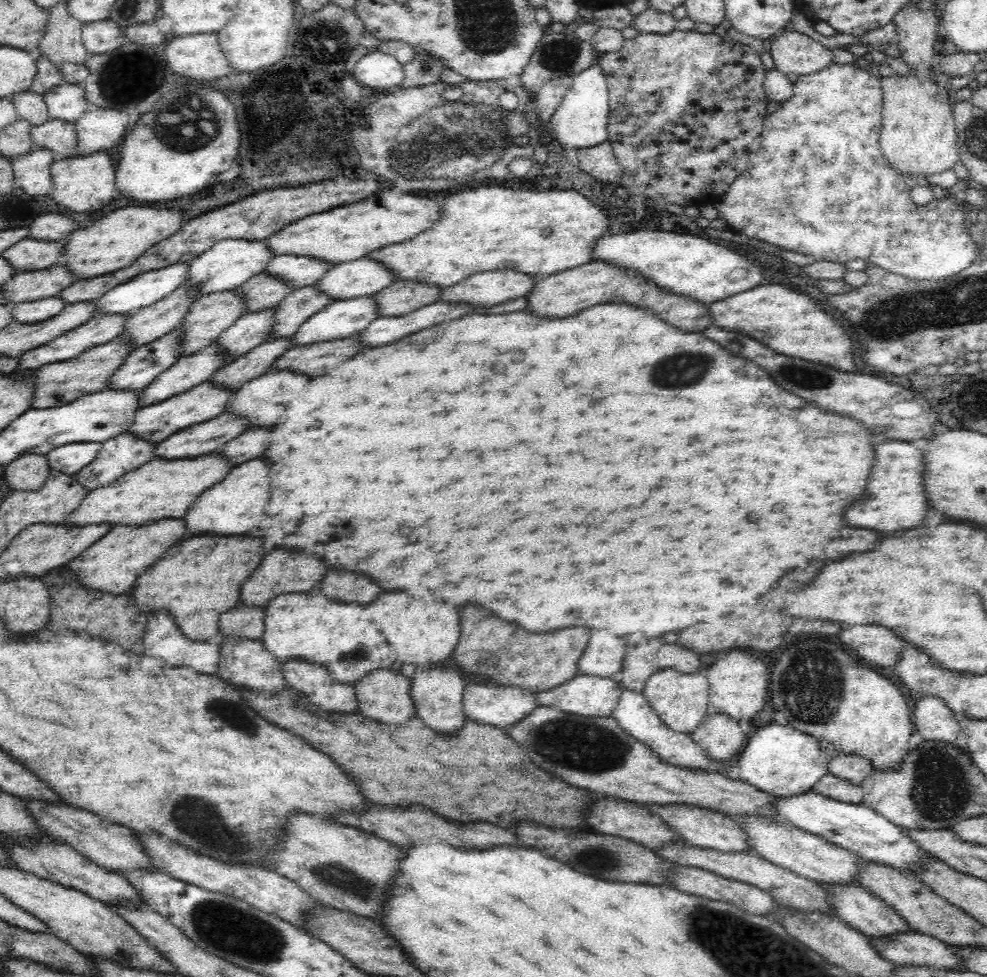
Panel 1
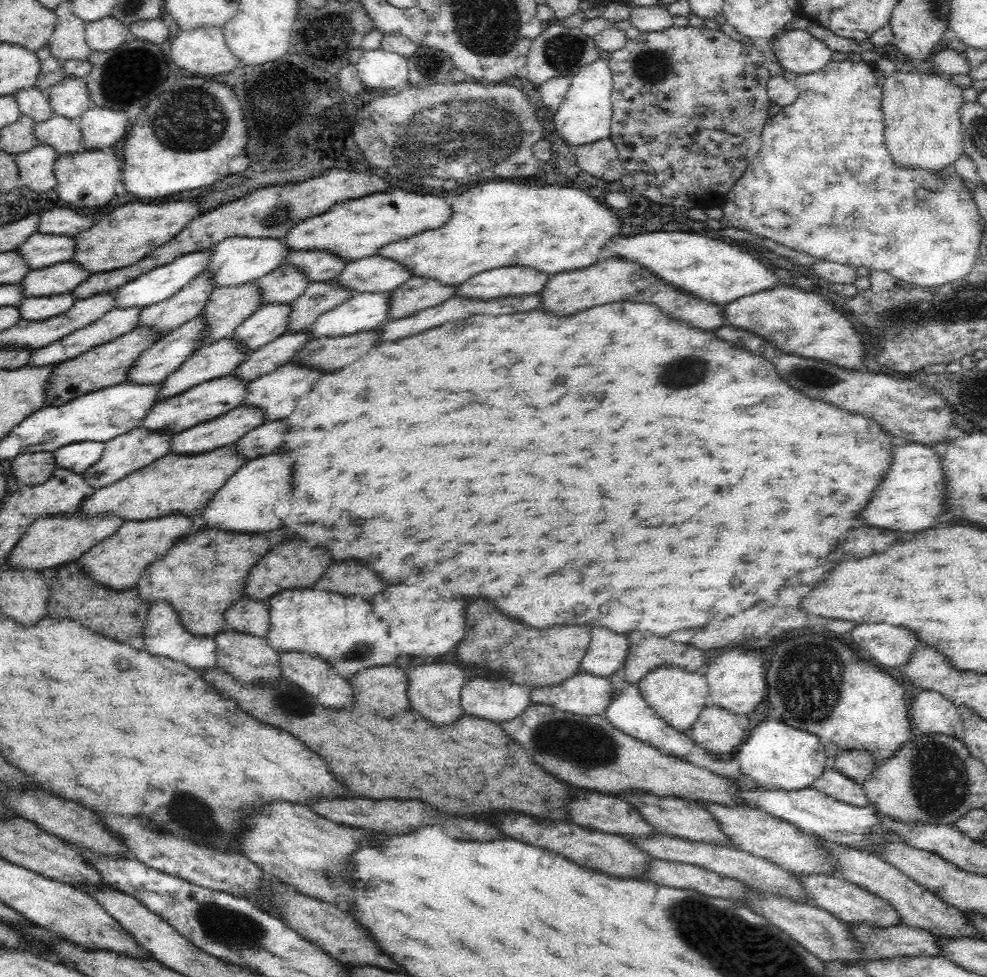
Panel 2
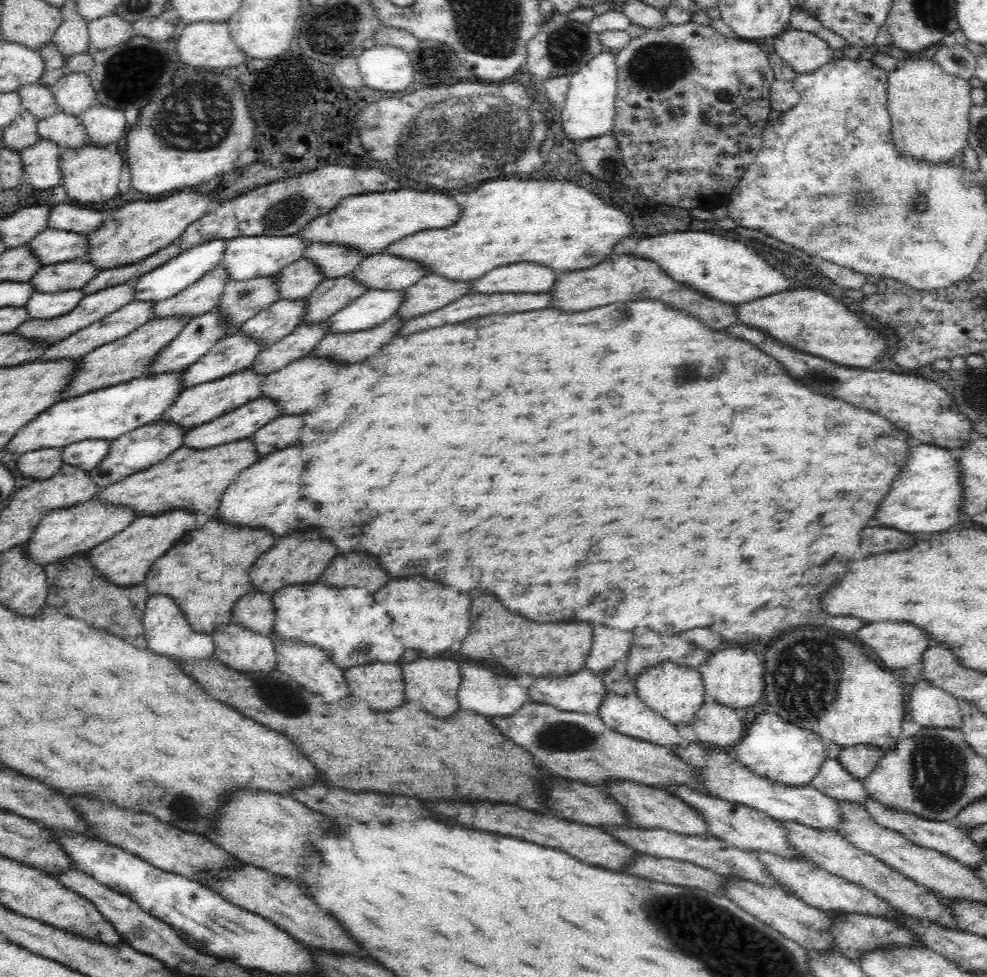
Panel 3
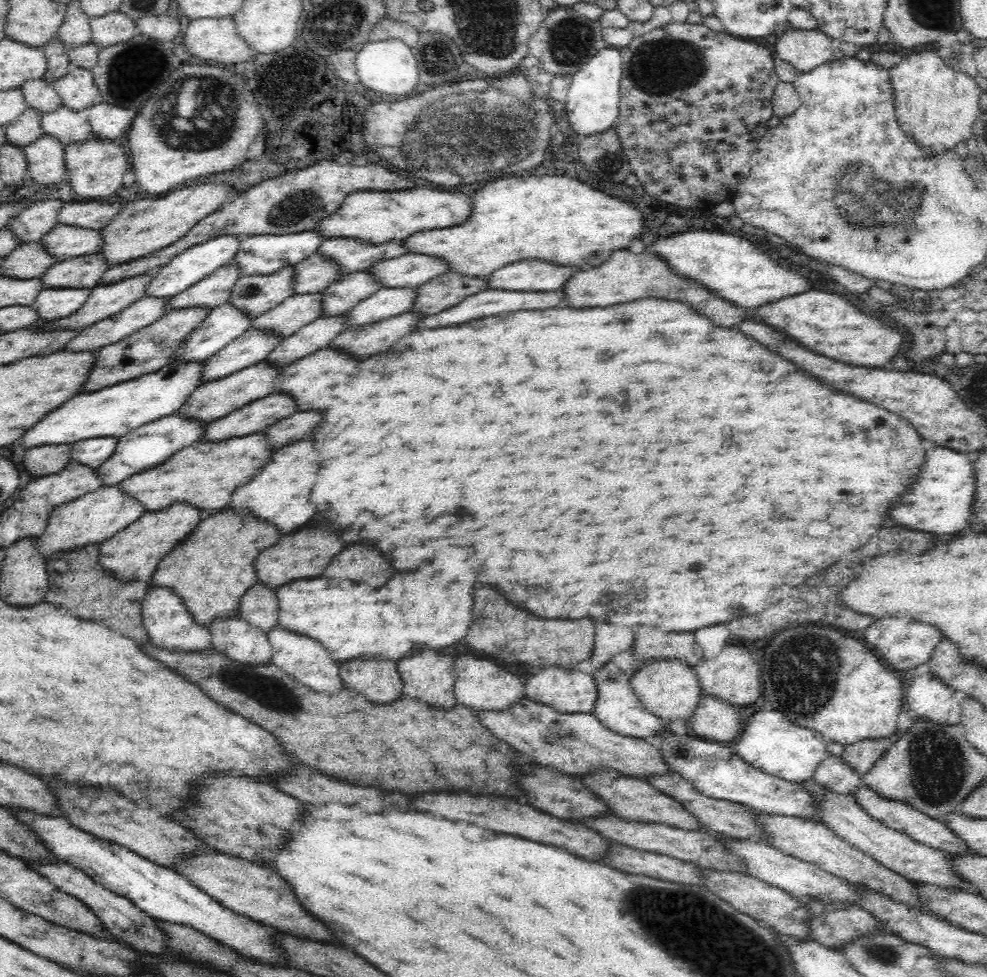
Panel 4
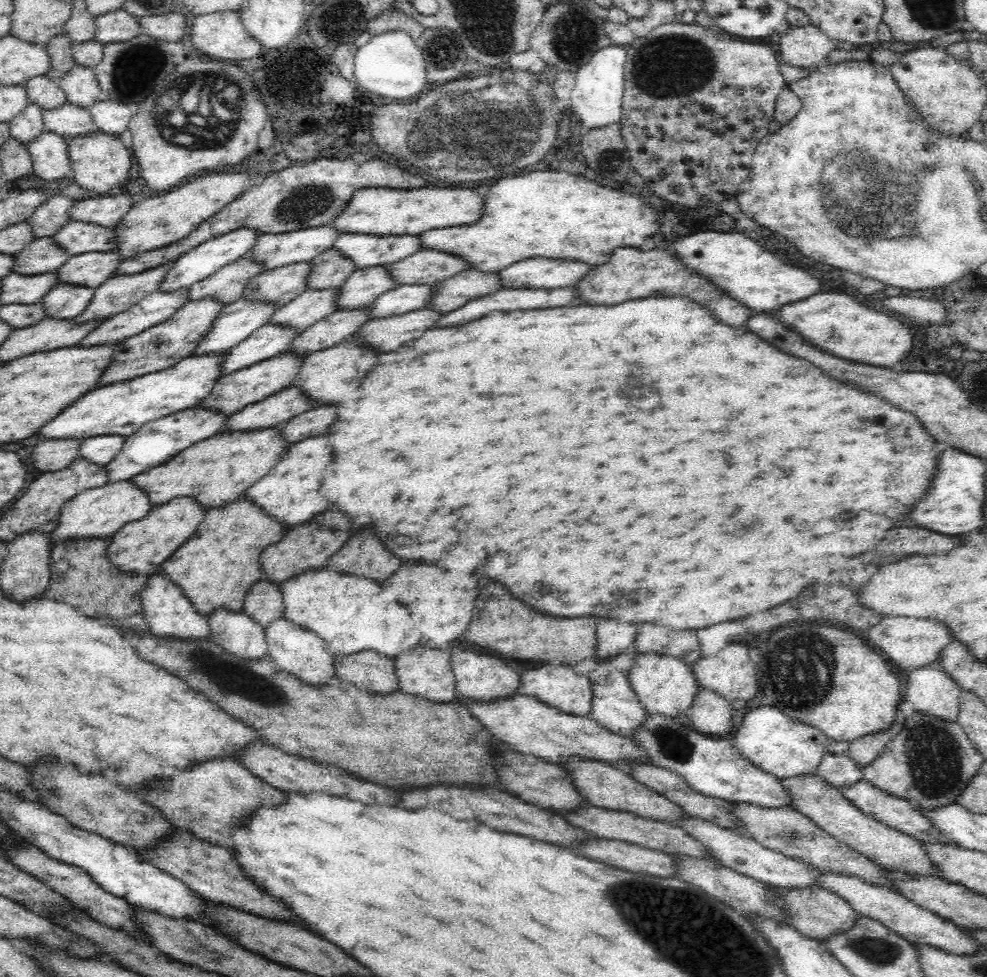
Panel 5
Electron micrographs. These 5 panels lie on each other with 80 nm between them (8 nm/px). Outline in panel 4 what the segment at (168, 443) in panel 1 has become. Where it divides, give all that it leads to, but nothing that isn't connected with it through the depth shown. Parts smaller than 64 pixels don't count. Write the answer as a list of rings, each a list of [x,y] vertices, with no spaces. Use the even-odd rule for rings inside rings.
[[[276,391],[260,400],[248,403],[230,414],[212,421],[203,433],[202,442],[218,442],[266,430],[278,420],[294,414],[299,406],[287,392]]]

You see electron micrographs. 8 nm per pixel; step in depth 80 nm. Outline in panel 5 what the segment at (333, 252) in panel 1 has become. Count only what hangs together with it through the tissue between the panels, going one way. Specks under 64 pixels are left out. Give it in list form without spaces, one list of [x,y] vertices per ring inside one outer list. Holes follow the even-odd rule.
[[[366,187],[356,191],[345,211],[333,221],[338,232],[352,234],[422,234],[427,230],[476,222],[484,212],[484,198],[474,190],[460,187],[398,189]]]

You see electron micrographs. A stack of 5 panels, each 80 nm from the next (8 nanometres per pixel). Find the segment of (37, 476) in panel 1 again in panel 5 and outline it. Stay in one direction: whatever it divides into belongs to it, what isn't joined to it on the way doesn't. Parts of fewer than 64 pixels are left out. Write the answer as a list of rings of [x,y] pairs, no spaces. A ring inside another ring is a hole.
[[[56,438],[40,442],[31,456],[34,468],[43,473],[68,468],[79,455],[80,443],[78,438]]]

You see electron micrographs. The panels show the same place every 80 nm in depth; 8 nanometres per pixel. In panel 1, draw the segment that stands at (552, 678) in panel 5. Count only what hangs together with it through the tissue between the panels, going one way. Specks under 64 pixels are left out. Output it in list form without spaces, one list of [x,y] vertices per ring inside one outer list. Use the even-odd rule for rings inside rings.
[[[579,674],[565,684],[536,692],[536,704],[587,717],[610,717],[618,704],[620,686],[610,678]]]

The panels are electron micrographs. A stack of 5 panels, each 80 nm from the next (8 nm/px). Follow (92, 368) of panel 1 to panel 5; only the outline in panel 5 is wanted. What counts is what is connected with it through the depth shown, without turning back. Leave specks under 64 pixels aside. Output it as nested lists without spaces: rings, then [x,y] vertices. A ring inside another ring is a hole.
[[[211,296],[190,300],[180,310],[177,310],[172,318],[118,342],[115,346],[113,363],[108,370],[104,371],[99,380],[99,386],[132,380],[145,374],[167,370],[183,358],[192,356],[226,305],[226,302],[216,300]]]

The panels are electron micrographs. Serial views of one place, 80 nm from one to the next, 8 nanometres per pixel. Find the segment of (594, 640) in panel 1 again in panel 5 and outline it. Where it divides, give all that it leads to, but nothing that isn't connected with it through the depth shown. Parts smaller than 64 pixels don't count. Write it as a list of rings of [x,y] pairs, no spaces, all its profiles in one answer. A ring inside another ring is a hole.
[[[600,618],[596,632],[598,642],[595,657],[600,660],[626,652],[628,644],[635,642],[636,634],[638,634],[636,624],[622,624],[616,620]]]

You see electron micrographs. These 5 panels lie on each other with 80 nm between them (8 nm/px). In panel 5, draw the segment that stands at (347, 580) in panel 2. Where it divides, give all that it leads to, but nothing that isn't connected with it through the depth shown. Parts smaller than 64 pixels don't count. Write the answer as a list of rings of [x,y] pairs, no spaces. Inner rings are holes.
[[[360,530],[328,558],[325,568],[338,573],[362,574],[364,578],[382,582],[400,568],[400,558],[388,552],[370,530]]]

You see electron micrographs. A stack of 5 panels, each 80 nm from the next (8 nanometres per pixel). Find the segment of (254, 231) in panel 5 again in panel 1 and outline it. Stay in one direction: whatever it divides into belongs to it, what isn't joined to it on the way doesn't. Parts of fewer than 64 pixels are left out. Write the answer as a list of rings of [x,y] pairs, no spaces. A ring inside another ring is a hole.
[[[178,262],[163,269],[139,274],[131,281],[104,293],[97,301],[97,314],[127,314],[166,298],[187,282],[189,262]]]

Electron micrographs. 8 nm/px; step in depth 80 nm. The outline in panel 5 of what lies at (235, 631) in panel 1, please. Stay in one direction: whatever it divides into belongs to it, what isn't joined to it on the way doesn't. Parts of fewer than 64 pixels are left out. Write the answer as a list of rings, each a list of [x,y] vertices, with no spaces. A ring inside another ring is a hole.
[[[265,578],[259,581],[248,591],[243,612],[263,627],[281,618],[284,615],[284,603],[279,585]]]

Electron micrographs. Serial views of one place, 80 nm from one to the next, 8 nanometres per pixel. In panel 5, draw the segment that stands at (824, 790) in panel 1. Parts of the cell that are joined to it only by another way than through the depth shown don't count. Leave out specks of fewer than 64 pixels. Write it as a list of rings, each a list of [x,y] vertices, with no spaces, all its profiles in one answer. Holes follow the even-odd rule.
[[[826,753],[812,774],[822,777],[828,784],[840,787],[863,779],[861,768],[856,760],[846,754]]]

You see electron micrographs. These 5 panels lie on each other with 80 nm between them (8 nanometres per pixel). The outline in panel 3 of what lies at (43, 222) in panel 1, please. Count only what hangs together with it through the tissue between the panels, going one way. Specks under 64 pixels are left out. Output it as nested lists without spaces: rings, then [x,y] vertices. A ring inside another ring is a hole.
[[[58,203],[51,210],[48,229],[69,230],[90,234],[103,225],[106,212],[90,208],[90,205]]]

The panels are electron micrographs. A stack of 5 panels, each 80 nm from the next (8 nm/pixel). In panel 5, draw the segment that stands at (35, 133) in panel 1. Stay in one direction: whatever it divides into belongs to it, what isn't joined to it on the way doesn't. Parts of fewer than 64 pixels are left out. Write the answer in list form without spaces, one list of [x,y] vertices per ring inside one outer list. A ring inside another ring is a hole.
[[[66,102],[60,107],[44,112],[44,128],[60,134],[66,141],[78,136],[85,136],[90,132],[96,132],[97,126],[89,109]]]

